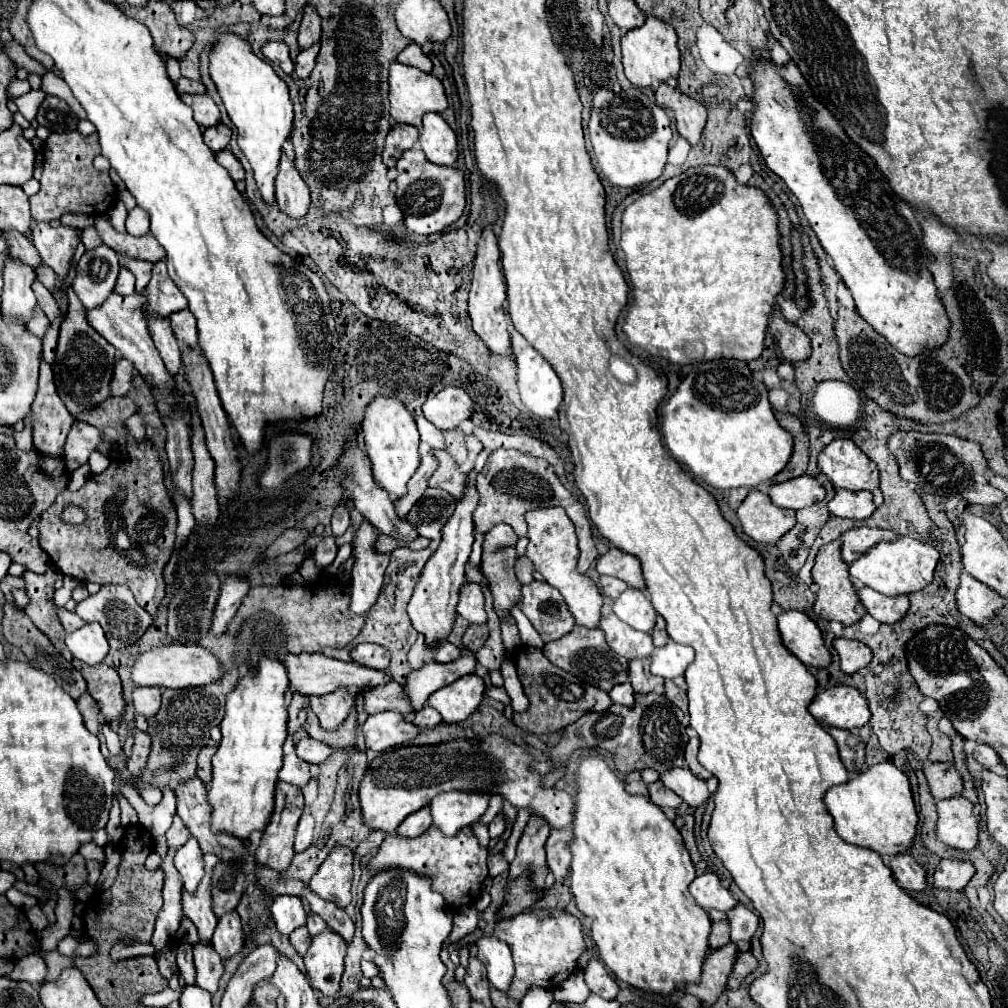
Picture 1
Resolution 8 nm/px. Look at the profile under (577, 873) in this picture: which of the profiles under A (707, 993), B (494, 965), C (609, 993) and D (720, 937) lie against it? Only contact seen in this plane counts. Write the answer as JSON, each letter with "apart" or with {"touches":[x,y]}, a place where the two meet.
{"A":{"touches":[700,974]},"B":"apart","C":{"touches":[607,968]},"D":{"touches":[710,929]}}

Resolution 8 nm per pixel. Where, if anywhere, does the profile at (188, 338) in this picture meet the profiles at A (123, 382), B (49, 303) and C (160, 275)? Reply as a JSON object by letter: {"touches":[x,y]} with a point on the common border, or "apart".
{"A":"apart","B":"apart","C":{"touches":[178,311]}}

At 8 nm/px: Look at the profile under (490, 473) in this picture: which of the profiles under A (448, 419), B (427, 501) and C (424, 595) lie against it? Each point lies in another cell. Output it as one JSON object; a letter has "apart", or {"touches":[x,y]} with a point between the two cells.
{"A":"apart","B":"apart","C":{"touches":[476,504]}}

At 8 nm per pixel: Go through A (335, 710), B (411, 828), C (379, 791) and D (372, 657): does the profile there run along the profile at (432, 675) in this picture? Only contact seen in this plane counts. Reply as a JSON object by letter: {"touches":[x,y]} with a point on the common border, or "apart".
{"A":"apart","B":"apart","C":"apart","D":"apart"}

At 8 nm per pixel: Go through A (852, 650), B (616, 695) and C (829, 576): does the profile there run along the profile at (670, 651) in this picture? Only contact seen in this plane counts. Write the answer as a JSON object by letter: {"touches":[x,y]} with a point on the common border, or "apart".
{"A":"apart","B":"apart","C":"apart"}

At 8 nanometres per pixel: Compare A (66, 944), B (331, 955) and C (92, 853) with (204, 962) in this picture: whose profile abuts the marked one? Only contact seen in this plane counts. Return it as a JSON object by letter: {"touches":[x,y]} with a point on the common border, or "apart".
{"A":"apart","B":"apart","C":"apart"}

